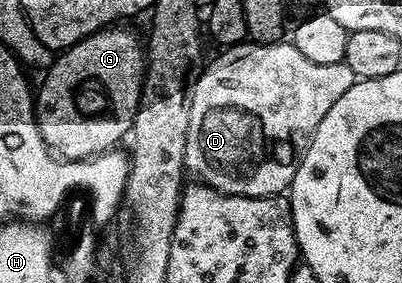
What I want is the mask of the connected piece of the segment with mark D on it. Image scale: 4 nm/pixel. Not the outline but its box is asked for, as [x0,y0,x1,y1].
[184,43,357,197]

